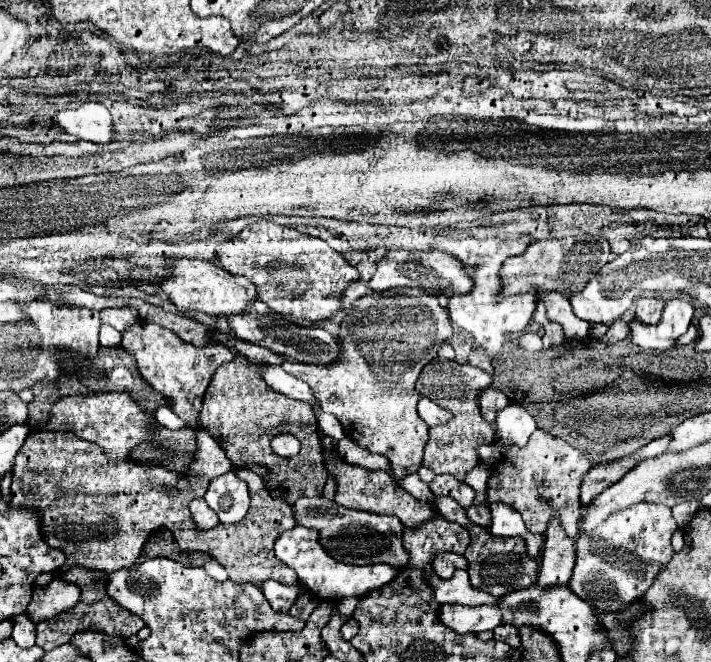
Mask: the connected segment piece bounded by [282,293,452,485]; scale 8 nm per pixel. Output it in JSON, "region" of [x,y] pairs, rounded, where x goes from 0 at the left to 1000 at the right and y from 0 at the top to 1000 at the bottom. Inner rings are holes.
{"region":[[[526,443],[504,452],[501,467],[484,479],[484,533],[475,548],[450,554],[399,542],[397,557],[436,582],[453,618],[478,636],[487,660],[520,684],[540,687],[549,699],[549,721],[560,733],[571,718],[588,715],[594,681],[602,669],[602,642],[585,624],[591,597],[582,591],[582,579],[596,551],[613,539],[616,524],[633,509],[630,470],[619,464],[613,449],[546,449]],[[546,515],[571,524],[579,536],[546,536]],[[467,597],[473,606],[464,606]]]}

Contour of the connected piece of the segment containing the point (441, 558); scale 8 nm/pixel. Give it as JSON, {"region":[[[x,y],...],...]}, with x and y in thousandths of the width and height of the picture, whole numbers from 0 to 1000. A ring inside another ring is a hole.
{"region":[[[610,835],[608,847],[605,847],[610,856],[610,866],[616,866],[622,875],[633,875],[639,869],[641,860],[655,860],[658,850],[650,838],[644,835]]]}

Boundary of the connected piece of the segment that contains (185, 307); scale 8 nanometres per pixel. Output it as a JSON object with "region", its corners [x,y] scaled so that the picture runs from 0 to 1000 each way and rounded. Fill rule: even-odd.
{"region":[[[248,391],[245,400],[239,403],[239,412],[233,412],[231,440],[256,476],[276,473],[287,473],[293,479],[343,476],[354,470],[354,461],[363,452],[357,427],[352,427],[346,418],[332,418],[315,409],[312,403],[281,391]]]}

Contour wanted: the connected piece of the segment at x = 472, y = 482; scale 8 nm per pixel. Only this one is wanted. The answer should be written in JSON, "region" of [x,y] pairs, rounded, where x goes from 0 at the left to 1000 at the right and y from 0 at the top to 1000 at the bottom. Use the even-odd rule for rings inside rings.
{"region":[[[672,702],[667,711],[661,711],[661,718],[655,718],[655,730],[669,742],[669,763],[681,763],[684,760],[684,730],[689,721],[689,702]]]}

